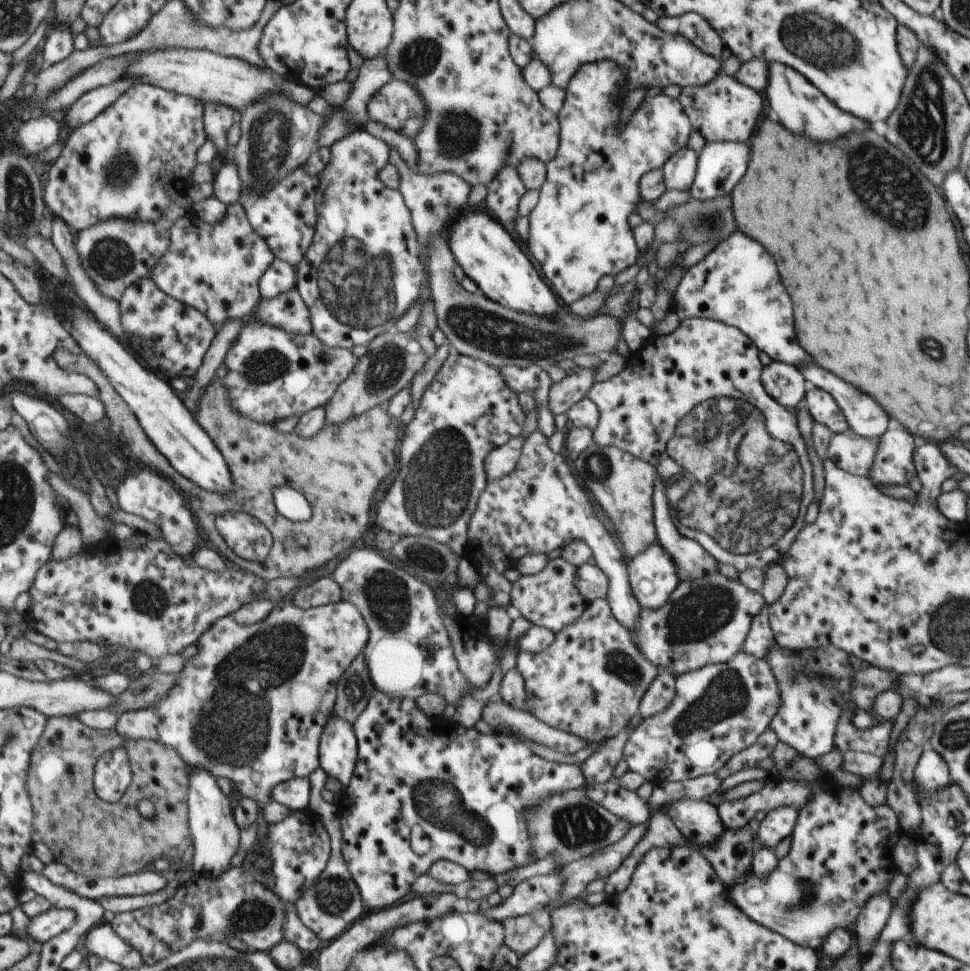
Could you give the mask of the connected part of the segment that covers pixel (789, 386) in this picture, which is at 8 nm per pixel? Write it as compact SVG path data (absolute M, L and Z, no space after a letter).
M772 361L762 368L761 382L771 398L790 410L801 404L809 387L798 367L781 361Z

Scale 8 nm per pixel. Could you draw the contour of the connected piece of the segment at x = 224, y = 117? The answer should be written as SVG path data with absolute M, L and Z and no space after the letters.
M205 104L206 108L203 112L203 123L206 124L207 140L214 142L216 152L223 157L229 143L227 136L230 133L234 123L234 112L232 108L224 106L224 104Z

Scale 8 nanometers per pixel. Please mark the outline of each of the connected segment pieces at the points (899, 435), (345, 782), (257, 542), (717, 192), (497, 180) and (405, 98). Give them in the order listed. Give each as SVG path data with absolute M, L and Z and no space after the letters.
M890 428L879 437L878 450L868 474L876 488L910 484L917 476L913 458L917 443L902 428Z
M333 714L324 727L321 741L319 742L319 766L322 767L327 776L337 778L348 792L351 778L355 774L356 761L358 760L357 738L353 725Z
M224 512L215 520L215 527L239 557L262 562L273 545L273 536L259 520L246 512Z
M707 142L697 158L696 177L690 188L694 200L708 201L724 194L740 182L748 168L750 150L740 142Z
M512 164L504 166L486 187L488 194L484 201L488 210L510 237L518 238L514 222L519 217L518 206L527 189L519 178L517 168Z
M390 80L366 104L370 121L380 122L410 139L420 132L428 108L418 90L402 80Z

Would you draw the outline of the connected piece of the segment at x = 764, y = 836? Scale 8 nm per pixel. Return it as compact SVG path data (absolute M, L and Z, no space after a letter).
M779 806L766 813L754 830L756 842L772 850L778 843L792 835L798 811L789 806Z

